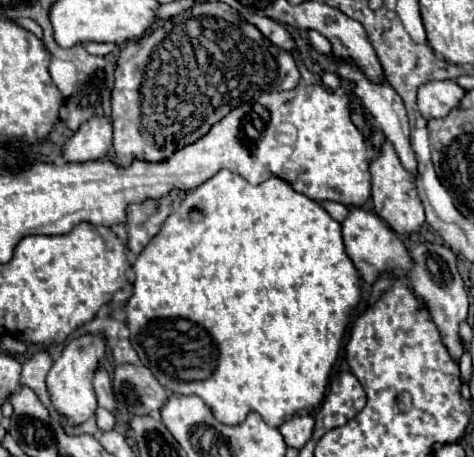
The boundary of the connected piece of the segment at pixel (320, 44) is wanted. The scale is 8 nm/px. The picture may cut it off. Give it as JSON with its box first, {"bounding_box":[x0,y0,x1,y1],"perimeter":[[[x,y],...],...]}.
{"bounding_box":[310,30,332,54],"perimeter":[[[312,30],[310,32],[310,42],[312,42],[312,46],[320,52],[320,54],[330,54],[332,52],[332,46],[330,46],[330,40],[328,38],[324,38],[320,32],[316,32],[316,30]]]}

